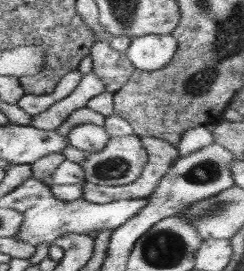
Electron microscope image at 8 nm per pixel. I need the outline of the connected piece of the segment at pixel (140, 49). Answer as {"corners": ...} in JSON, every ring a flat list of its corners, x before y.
{"corners":[[146,34,131,39,125,51,131,64,139,70,161,70,169,64,178,47,178,42,169,34]]}

